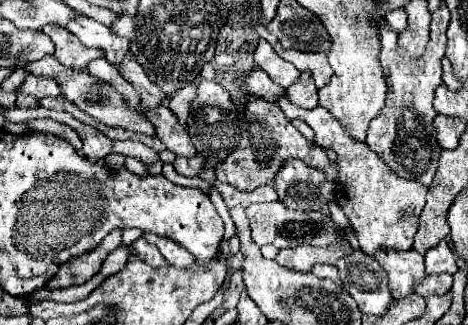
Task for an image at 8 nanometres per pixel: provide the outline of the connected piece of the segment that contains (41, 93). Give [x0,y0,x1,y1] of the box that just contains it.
[19,75,59,99]

